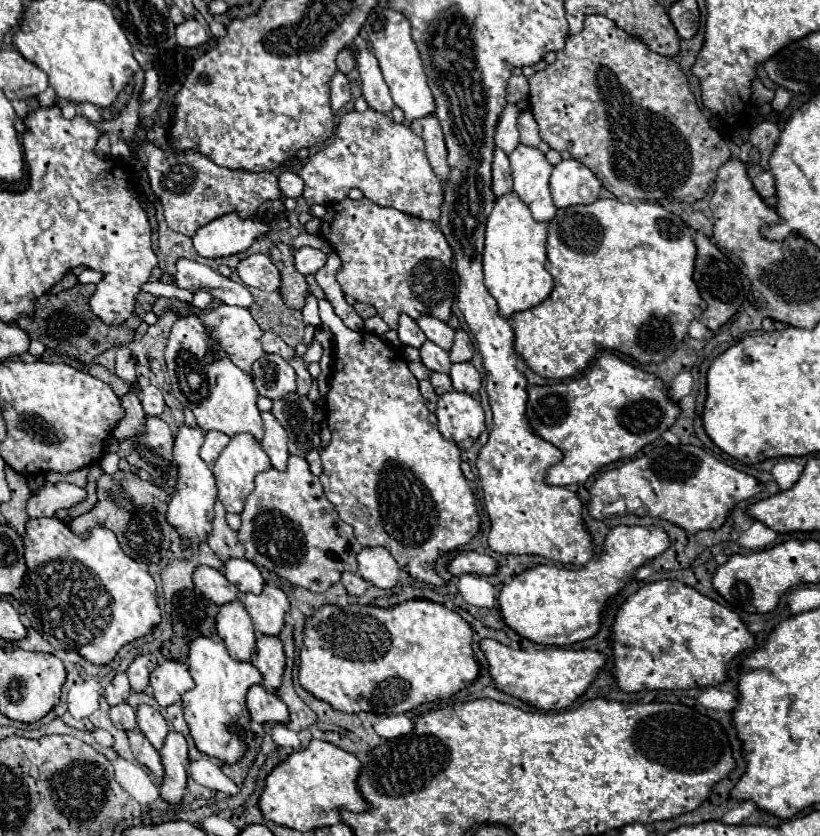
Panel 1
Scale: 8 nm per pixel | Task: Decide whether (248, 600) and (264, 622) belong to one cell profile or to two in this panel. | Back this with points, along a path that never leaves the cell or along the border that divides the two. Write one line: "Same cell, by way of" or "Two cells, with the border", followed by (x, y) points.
Same cell, by way of (263, 605)

